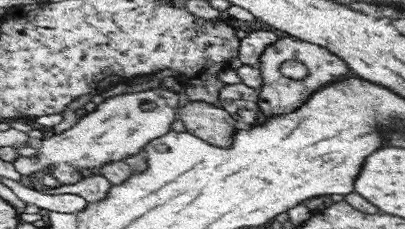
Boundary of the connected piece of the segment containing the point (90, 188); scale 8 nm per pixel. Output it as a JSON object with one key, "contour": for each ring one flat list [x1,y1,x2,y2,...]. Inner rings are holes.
{"contour":[[94,174,90,177,83,177,79,183,50,188,44,193,47,195,78,195,84,198,87,203,98,203,98,201,106,199,112,187,111,182,104,176]]}

